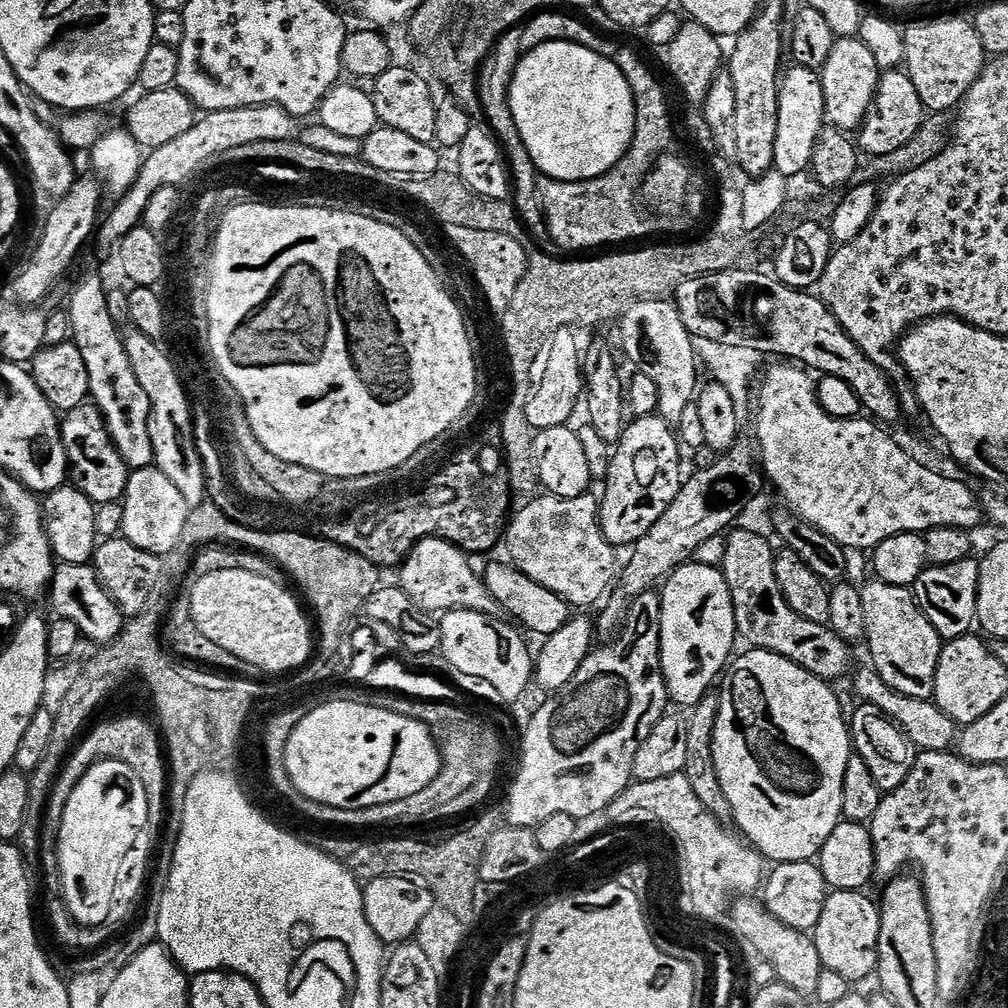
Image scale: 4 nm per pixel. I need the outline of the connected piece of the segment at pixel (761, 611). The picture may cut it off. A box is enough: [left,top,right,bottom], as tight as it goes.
[720,528,853,682]

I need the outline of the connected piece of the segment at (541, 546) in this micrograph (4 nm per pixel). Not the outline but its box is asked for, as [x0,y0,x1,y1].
[506,494,618,610]

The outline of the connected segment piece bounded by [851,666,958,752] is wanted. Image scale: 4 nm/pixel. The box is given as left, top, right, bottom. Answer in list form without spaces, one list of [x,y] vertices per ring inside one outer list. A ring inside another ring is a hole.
[[[871,666],[857,667],[851,677],[852,688],[856,691],[857,701],[878,706],[882,714],[889,716],[896,725],[910,738],[912,747],[920,752],[946,752],[955,749],[958,744],[958,725],[936,704],[935,699],[923,700],[922,698],[910,698],[906,694],[898,694],[877,674]]]

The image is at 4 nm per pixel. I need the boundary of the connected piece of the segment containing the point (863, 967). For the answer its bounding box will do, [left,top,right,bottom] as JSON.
[814,891,880,982]

